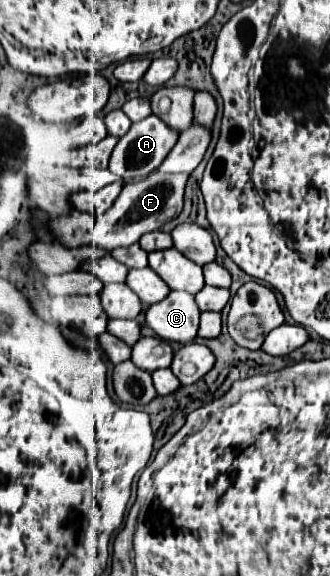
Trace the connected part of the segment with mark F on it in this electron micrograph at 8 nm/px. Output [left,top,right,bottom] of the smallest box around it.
[49,170,189,250]

